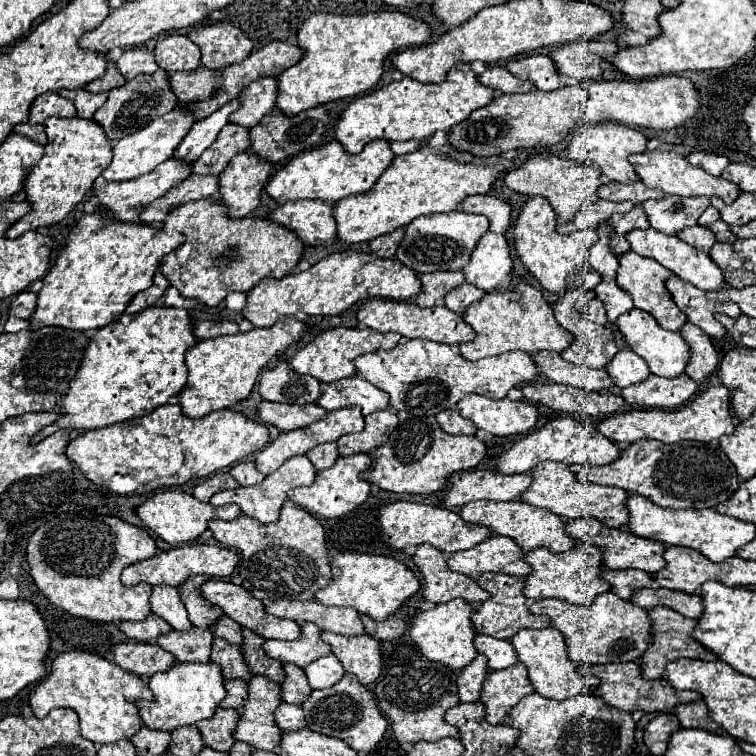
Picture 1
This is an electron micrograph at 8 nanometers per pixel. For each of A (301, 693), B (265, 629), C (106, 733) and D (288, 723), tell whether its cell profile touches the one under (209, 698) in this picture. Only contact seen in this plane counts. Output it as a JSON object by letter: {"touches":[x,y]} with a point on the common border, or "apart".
{"A":"apart","B":"apart","C":{"touches":[144,700]},"D":"apart"}

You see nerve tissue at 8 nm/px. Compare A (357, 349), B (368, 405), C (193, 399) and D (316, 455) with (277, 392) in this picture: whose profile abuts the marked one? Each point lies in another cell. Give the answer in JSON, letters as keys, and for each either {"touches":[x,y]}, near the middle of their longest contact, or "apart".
{"A":{"touches":[304,374]},"B":{"touches":[321,393]},"C":{"touches":[259,376]},"D":"apart"}

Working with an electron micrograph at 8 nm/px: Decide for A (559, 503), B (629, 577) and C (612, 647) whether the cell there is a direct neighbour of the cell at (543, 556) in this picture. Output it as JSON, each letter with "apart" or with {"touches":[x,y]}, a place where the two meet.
{"A":"apart","B":{"touches":[605,579]},"C":{"touches":[569,601]}}

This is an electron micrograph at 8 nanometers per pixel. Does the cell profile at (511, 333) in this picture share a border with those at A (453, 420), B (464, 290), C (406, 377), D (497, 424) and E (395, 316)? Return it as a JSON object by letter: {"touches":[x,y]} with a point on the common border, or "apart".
{"A":"apart","B":{"touches":[473,303]},"C":{"touches":[491,355]},"D":"apart","E":{"touches":[472,329]}}

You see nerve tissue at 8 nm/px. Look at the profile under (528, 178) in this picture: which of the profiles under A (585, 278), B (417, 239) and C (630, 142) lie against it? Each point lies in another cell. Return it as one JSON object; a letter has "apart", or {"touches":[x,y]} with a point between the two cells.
{"A":{"touches":[549,202]},"B":"apart","C":{"touches":[591,163]}}

